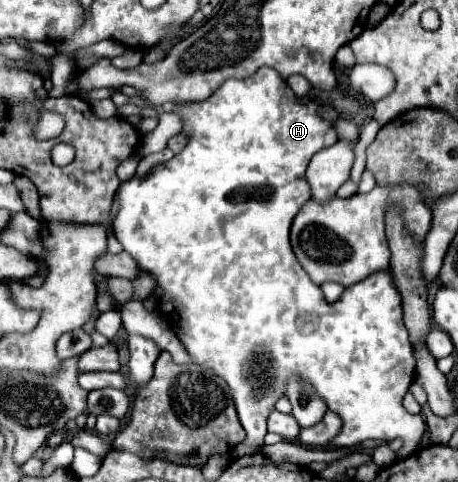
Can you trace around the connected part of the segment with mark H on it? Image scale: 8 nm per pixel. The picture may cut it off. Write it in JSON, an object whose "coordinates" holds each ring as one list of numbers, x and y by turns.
{"coordinates":[[266,66,260,68,254,76,248,76,244,80,236,80,236,78,226,80,206,102,190,102,190,104,174,106,172,112,180,116,182,132,188,134,188,144,184,146,184,150,180,154,176,154,174,158,170,158,164,164,158,164,144,178,132,176,130,180,126,180,118,186,116,194,114,194,114,202,118,202,120,208,114,216,112,226,116,232,116,240,124,246,124,250,134,260,138,260,138,264,146,272,150,272,158,278,158,286,164,290,160,310,168,312,162,316,166,318,170,328,176,332,176,336,182,340,182,344,186,346,186,350,190,352,194,362,204,368,212,368,230,386,236,410,238,410,238,418,242,422,242,428,246,430,246,440,244,440,244,444,236,446,236,456,254,454,260,450,260,446,264,444,264,434,266,434,266,418,274,410,274,402,284,394,288,372,296,372,314,384,316,392,326,400,328,408,332,412,336,412,344,422,340,434,330,442,332,446,348,448,348,446,356,446,368,438,384,440,384,442,390,442,394,438,404,438,404,444,397,451,397,456,398,459,406,459,417,450,418,442,426,430,426,424,424,424,422,416,414,416,414,414,406,412,406,408,402,406,402,398,408,392,410,382,414,380,416,358,414,358,414,350,408,342,408,330,402,322,402,296,394,284,392,270,372,272,366,280,360,280,358,284,348,286,336,302,326,302,320,292,320,286,316,286,308,278,308,274,302,270,302,266,298,264,298,260,290,248,290,240,288,240,288,232,290,232,290,224,292,224,294,216,304,206,304,202,310,200,310,184,306,182,308,162,318,150,322,150,322,148,334,144,334,140,338,140,338,132,336,132,338,120,326,120,320,114,320,108,324,108,324,106,332,106,338,114,347,114,347,117,360,112,360,102,354,96,350,96,342,86,336,86,330,92,312,88,306,96,298,98,292,92,292,88,286,84,286,80,280,78,278,72,274,72,274,68,266,68]]}

